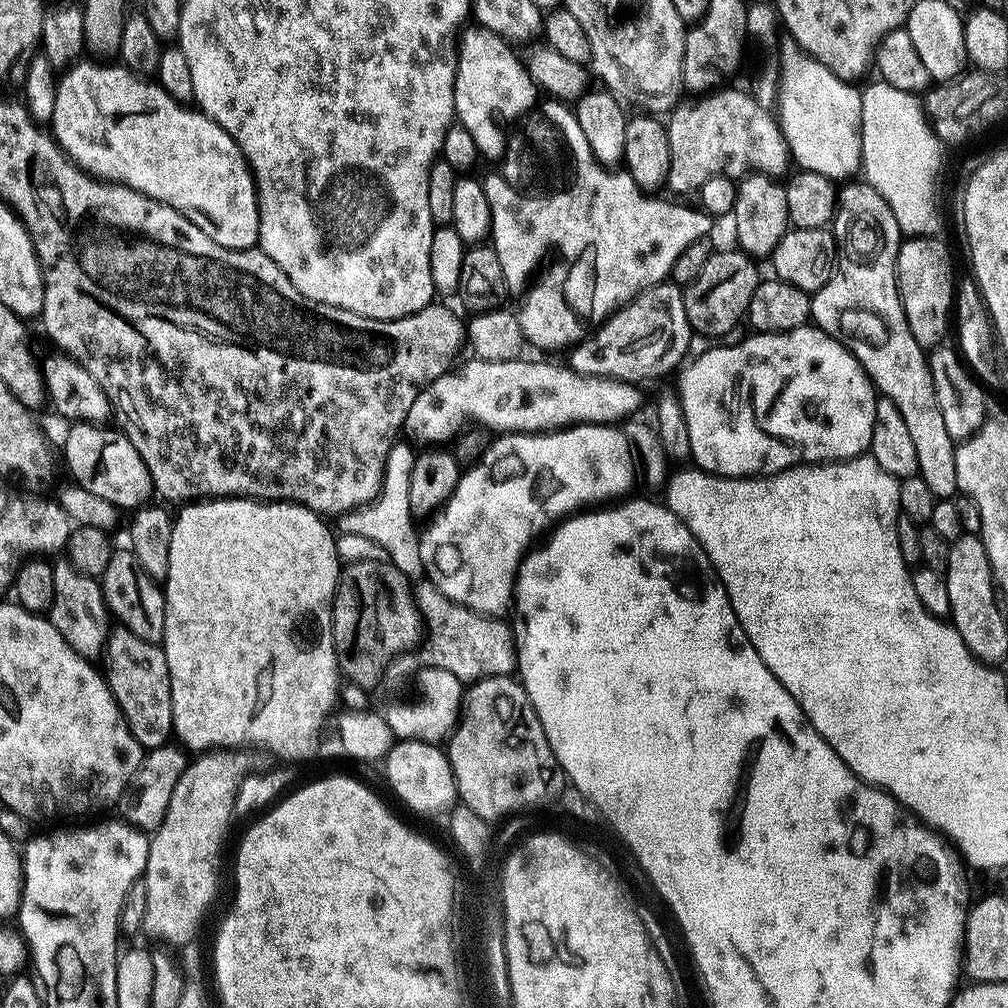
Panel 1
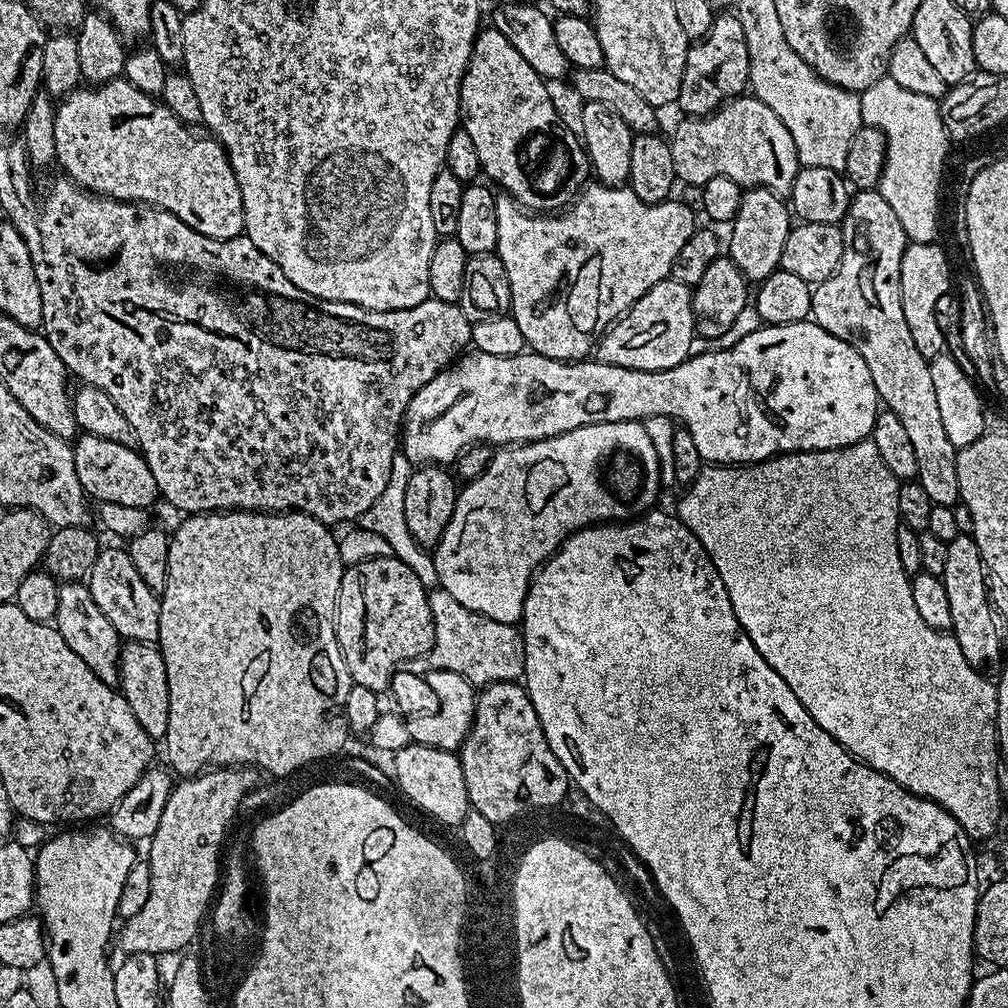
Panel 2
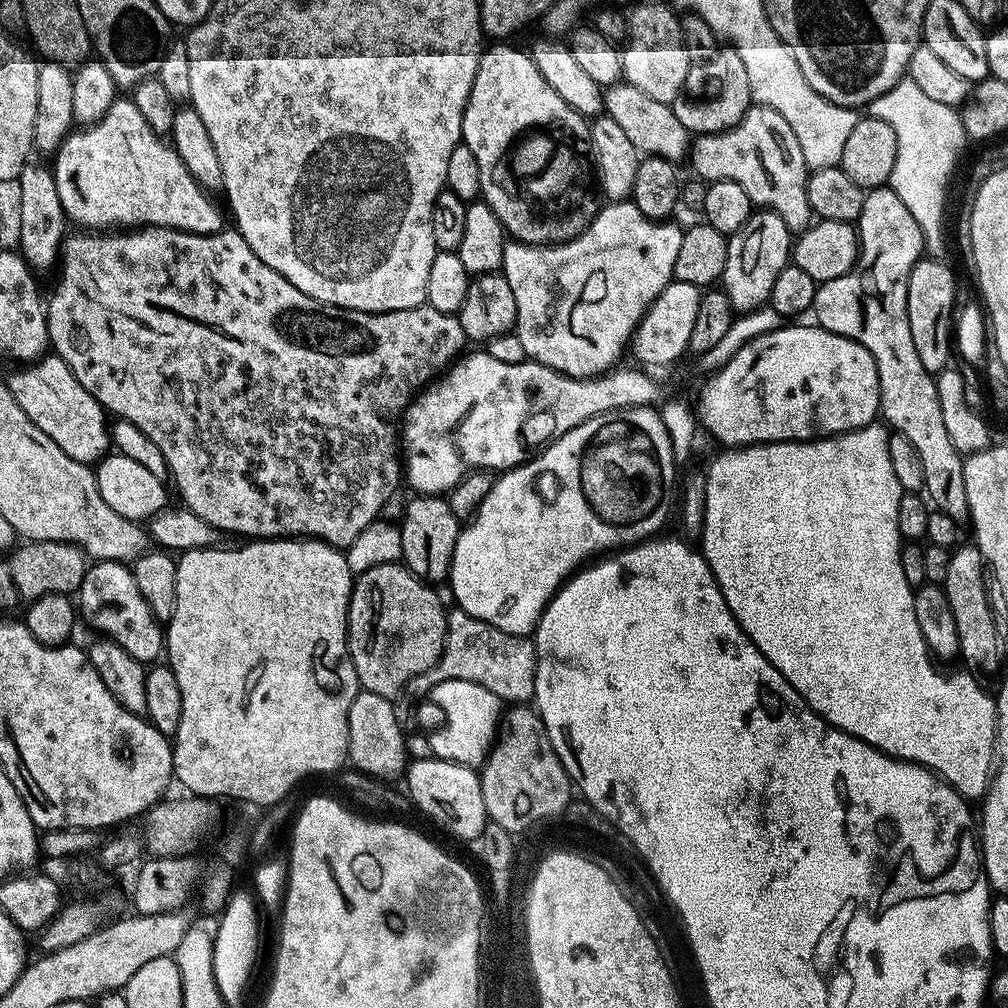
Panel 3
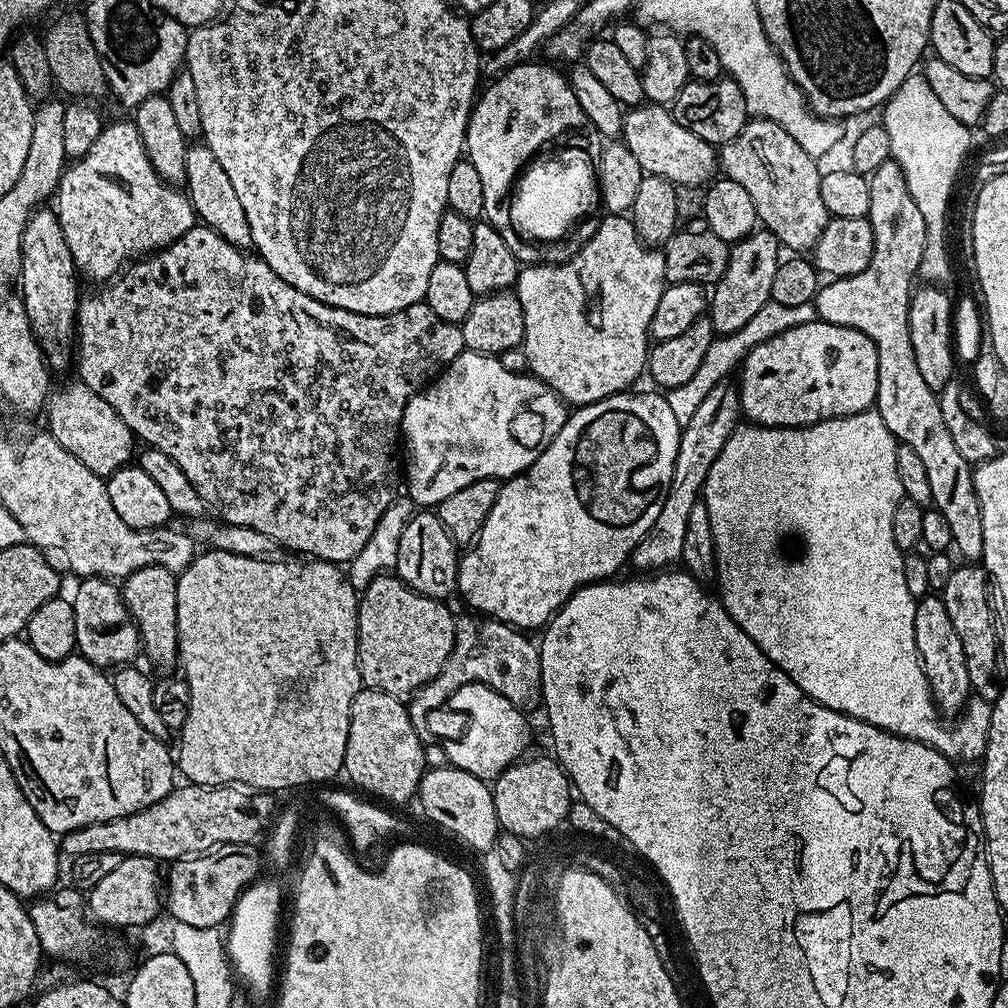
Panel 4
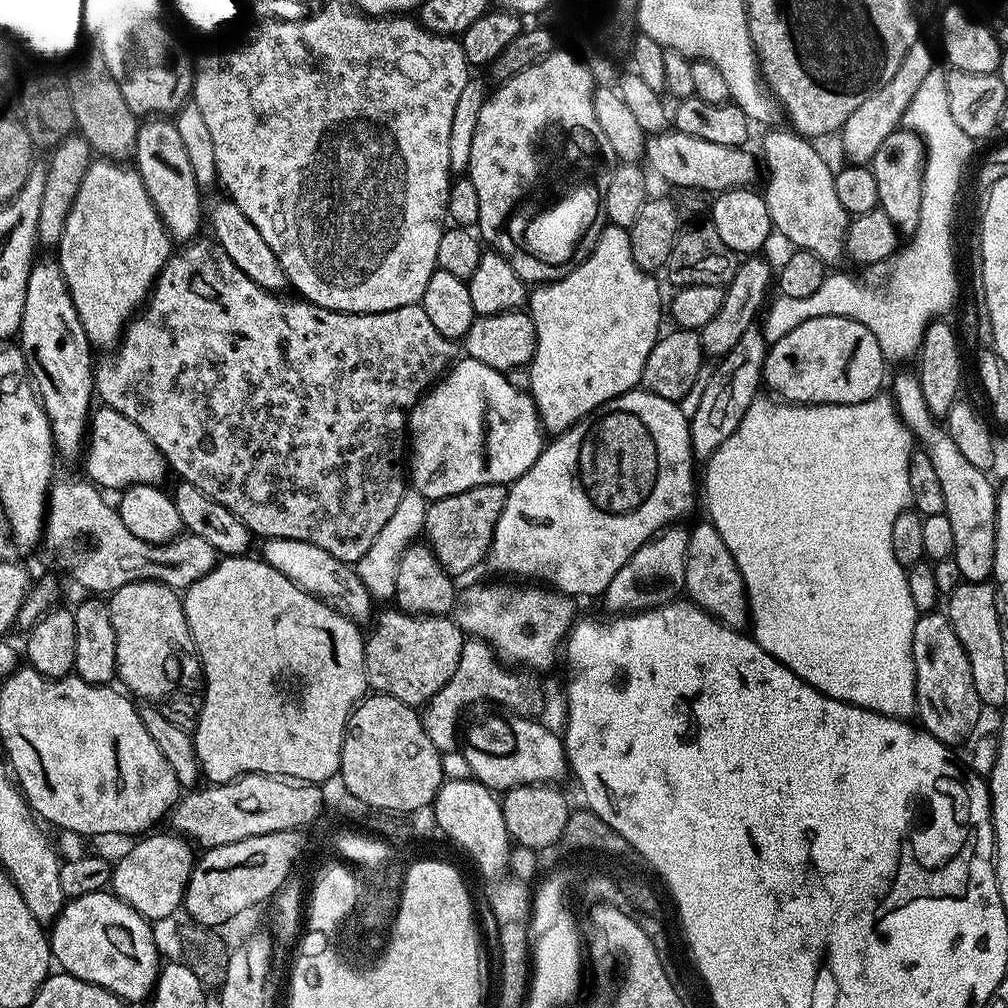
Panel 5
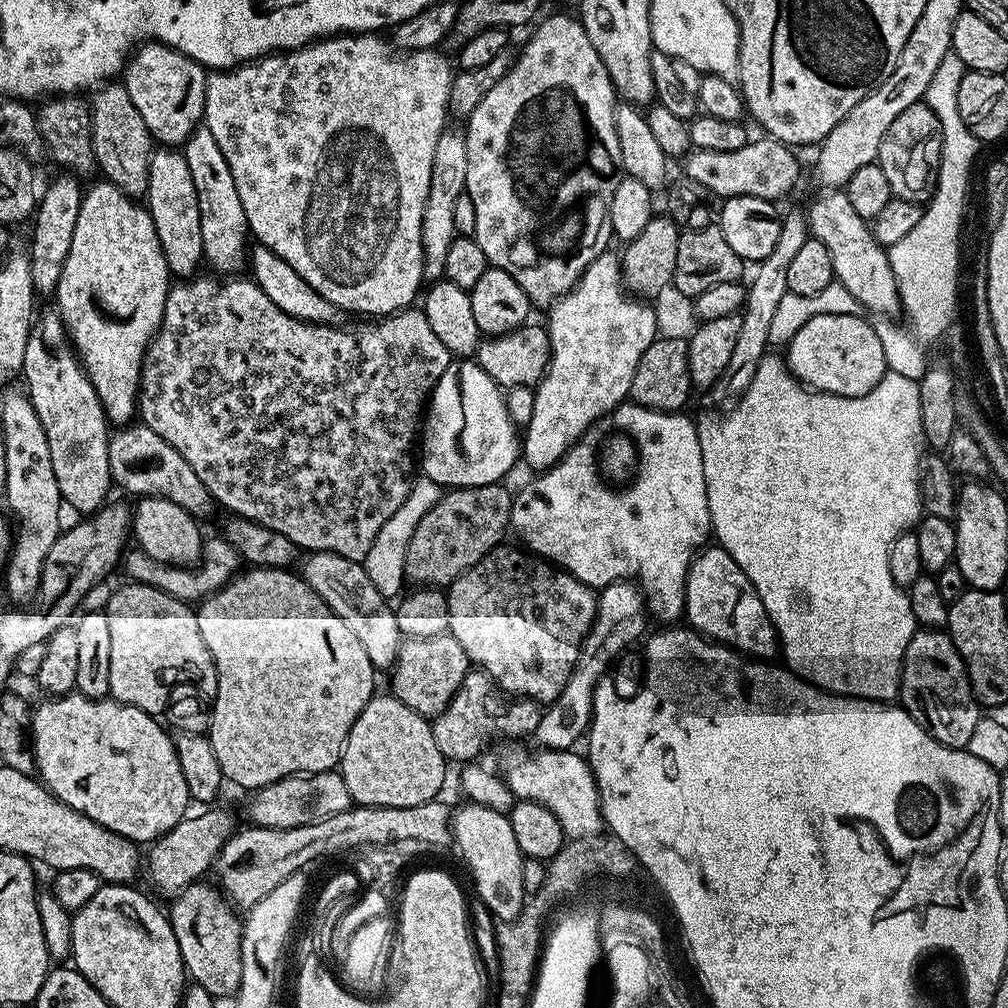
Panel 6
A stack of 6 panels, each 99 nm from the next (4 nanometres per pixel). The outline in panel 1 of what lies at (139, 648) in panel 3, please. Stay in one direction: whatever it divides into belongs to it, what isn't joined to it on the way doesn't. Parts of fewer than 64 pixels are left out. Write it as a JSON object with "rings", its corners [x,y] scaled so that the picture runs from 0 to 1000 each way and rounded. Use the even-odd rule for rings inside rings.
{"rings":[[[130,546],[112,547],[108,561],[97,576],[103,587],[103,597],[107,600],[108,608],[114,614],[116,611],[115,615],[120,620],[137,629],[137,633],[144,634],[145,637],[159,639],[162,636],[165,621],[163,588],[160,580],[147,572]]]}

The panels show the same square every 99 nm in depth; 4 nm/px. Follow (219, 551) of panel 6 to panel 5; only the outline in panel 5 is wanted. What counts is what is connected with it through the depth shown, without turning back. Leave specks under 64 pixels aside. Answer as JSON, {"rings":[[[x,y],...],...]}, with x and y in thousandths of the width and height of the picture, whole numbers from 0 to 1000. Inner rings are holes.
{"rings":[[[57,475],[51,482],[50,503],[47,505],[47,515],[44,521],[43,539],[49,540],[54,547],[71,548],[75,544],[75,536],[91,536],[88,544],[83,544],[71,556],[71,571],[84,583],[87,589],[110,589],[129,577],[138,575],[156,575],[176,585],[185,585],[196,573],[208,569],[208,565],[216,559],[216,550],[208,538],[189,530],[180,530],[174,536],[164,540],[150,540],[141,538],[141,534],[133,534],[129,526],[121,518],[118,507],[103,497],[104,489],[96,481],[86,475],[60,476]]]}

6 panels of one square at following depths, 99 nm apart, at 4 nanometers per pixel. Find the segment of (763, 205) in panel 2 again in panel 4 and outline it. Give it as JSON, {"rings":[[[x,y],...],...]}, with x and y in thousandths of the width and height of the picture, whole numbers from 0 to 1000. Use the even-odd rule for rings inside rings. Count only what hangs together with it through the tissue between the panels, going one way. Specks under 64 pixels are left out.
{"rings":[[[761,228],[745,230],[739,238],[732,238],[725,243],[720,272],[716,272],[716,276],[705,287],[704,305],[700,310],[710,330],[719,333],[720,331],[728,331],[728,327],[736,327],[736,323],[740,323],[740,319],[744,319],[744,315],[748,315],[748,312],[752,312],[752,308],[756,308],[759,300],[765,298],[764,284],[768,284],[768,272],[772,268],[775,257],[776,243],[767,230]]]}

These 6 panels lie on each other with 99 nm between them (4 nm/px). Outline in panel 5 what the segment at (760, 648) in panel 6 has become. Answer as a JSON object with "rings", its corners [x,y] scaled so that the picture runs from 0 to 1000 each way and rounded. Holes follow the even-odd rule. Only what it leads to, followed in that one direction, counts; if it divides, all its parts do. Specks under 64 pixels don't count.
{"rings":[[[704,518],[686,521],[681,542],[681,577],[679,587],[696,605],[700,605],[709,615],[714,615],[721,623],[737,624],[743,618],[742,590],[738,587],[736,569],[716,538],[716,530]]]}

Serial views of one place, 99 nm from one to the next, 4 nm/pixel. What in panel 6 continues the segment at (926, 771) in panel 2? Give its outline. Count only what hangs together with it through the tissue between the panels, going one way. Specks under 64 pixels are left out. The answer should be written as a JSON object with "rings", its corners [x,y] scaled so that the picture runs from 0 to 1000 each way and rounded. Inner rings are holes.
{"rings":[[[760,351],[756,355],[756,359],[752,359],[752,367],[748,367],[748,375],[744,379],[744,383],[738,392],[728,401],[721,409],[720,413],[698,413],[695,417],[689,418],[690,430],[692,431],[692,438],[696,446],[696,466],[698,467],[698,477],[700,478],[700,490],[702,491],[702,505],[704,506],[704,514],[706,515],[706,528],[712,535],[713,543],[718,544],[724,550],[724,554],[728,554],[728,558],[732,558],[732,562],[736,562],[736,569],[740,569],[740,573],[744,573],[744,577],[748,581],[748,585],[752,585],[752,593],[756,593],[756,601],[760,601],[760,609],[764,613],[764,617],[770,626],[773,646],[778,647],[777,658],[780,660],[783,667],[794,671],[797,675],[801,675],[809,683],[814,687],[820,687],[827,690],[843,690],[851,694],[867,694],[870,696],[885,696],[892,691],[893,688],[893,664],[897,657],[899,649],[899,641],[903,637],[903,633],[911,626],[911,620],[907,609],[903,605],[903,597],[901,596],[900,586],[894,580],[887,577],[887,573],[883,573],[883,542],[887,538],[887,534],[891,534],[897,528],[908,525],[915,515],[915,501],[913,498],[913,454],[915,445],[918,443],[917,432],[915,431],[915,399],[913,398],[913,383],[912,380],[903,375],[895,375],[895,371],[887,371],[880,368],[875,376],[871,379],[871,383],[867,383],[867,387],[863,387],[863,391],[855,391],[854,393],[828,393],[822,389],[811,389],[797,381],[782,368],[781,360],[777,356],[774,357],[767,351]]]}

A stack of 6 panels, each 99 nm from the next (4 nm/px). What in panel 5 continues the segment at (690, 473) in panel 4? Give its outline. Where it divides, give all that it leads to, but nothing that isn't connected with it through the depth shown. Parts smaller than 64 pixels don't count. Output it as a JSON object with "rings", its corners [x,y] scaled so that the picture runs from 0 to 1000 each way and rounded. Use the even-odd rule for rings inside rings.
{"rings":[[[749,324],[740,327],[736,336],[728,342],[724,351],[713,354],[712,360],[706,365],[706,373],[700,379],[700,387],[696,387],[696,399],[692,399],[692,407],[685,414],[685,438],[687,439],[687,451],[691,457],[701,458],[732,427],[732,419],[744,407],[744,403],[752,396],[753,385],[756,385],[756,374],[758,372],[758,356],[763,347],[763,342],[758,337],[757,328]],[[664,522],[645,533],[605,573],[605,581],[597,589],[597,596],[607,609],[640,607],[643,603],[652,603],[664,599],[679,587],[681,577],[681,542],[683,541],[682,523]]]}

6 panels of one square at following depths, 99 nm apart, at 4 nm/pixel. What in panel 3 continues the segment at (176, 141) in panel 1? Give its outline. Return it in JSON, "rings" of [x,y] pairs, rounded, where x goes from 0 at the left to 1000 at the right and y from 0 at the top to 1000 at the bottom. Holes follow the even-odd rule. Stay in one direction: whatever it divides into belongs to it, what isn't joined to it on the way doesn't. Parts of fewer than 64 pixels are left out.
{"rings":[[[116,97],[105,109],[105,113],[100,119],[86,125],[76,126],[68,131],[67,135],[62,141],[62,145],[54,152],[54,172],[56,175],[58,194],[61,197],[62,208],[66,217],[75,224],[83,228],[111,228],[116,224],[166,224],[168,226],[177,226],[184,230],[194,230],[198,234],[206,234],[209,230],[217,230],[223,225],[222,214],[218,211],[218,206],[209,198],[207,191],[193,179],[188,173],[188,169],[182,164],[181,157],[174,150],[171,143],[160,132],[154,131],[153,128],[141,117],[137,105],[133,105],[130,97]]]}

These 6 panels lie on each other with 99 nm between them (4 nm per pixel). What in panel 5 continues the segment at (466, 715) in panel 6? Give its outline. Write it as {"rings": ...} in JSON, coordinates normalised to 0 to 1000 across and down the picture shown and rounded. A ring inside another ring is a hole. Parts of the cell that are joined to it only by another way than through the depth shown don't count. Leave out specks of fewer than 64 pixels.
{"rings":[[[461,634],[458,653],[454,653],[454,661],[446,672],[446,677],[442,677],[442,681],[438,681],[438,685],[435,685],[435,688],[431,688],[431,692],[427,692],[420,699],[419,713],[423,732],[427,732],[427,736],[431,736],[431,740],[438,747],[451,743],[454,738],[452,721],[456,718],[456,709],[460,702],[467,698],[476,698],[479,694],[485,694],[496,701],[493,703],[503,704],[514,710],[535,711],[535,706],[540,702],[540,687],[531,674],[535,675],[527,666],[513,665],[501,659],[483,635]]]}

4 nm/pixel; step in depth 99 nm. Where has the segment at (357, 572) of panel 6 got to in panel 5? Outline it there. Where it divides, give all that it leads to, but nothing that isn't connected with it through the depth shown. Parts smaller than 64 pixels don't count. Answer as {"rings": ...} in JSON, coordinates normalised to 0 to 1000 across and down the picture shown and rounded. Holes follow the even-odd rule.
{"rings":[[[265,533],[256,548],[257,555],[263,556],[276,569],[284,569],[288,577],[292,577],[300,585],[304,585],[310,591],[332,603],[340,611],[352,615],[354,620],[361,621],[361,618],[368,616],[371,611],[369,602],[371,596],[369,590],[363,585],[359,573],[355,573],[350,561],[331,554],[319,542],[312,542],[308,538],[296,538],[296,534],[272,534]]]}

